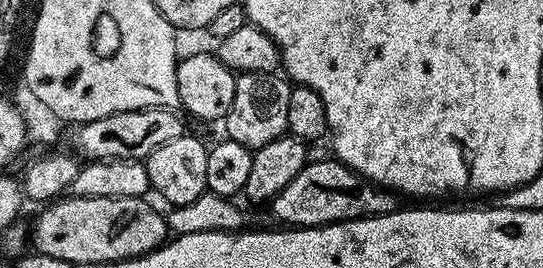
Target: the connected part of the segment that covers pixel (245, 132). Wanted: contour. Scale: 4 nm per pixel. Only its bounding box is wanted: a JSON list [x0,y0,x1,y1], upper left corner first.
[223,72,291,150]

